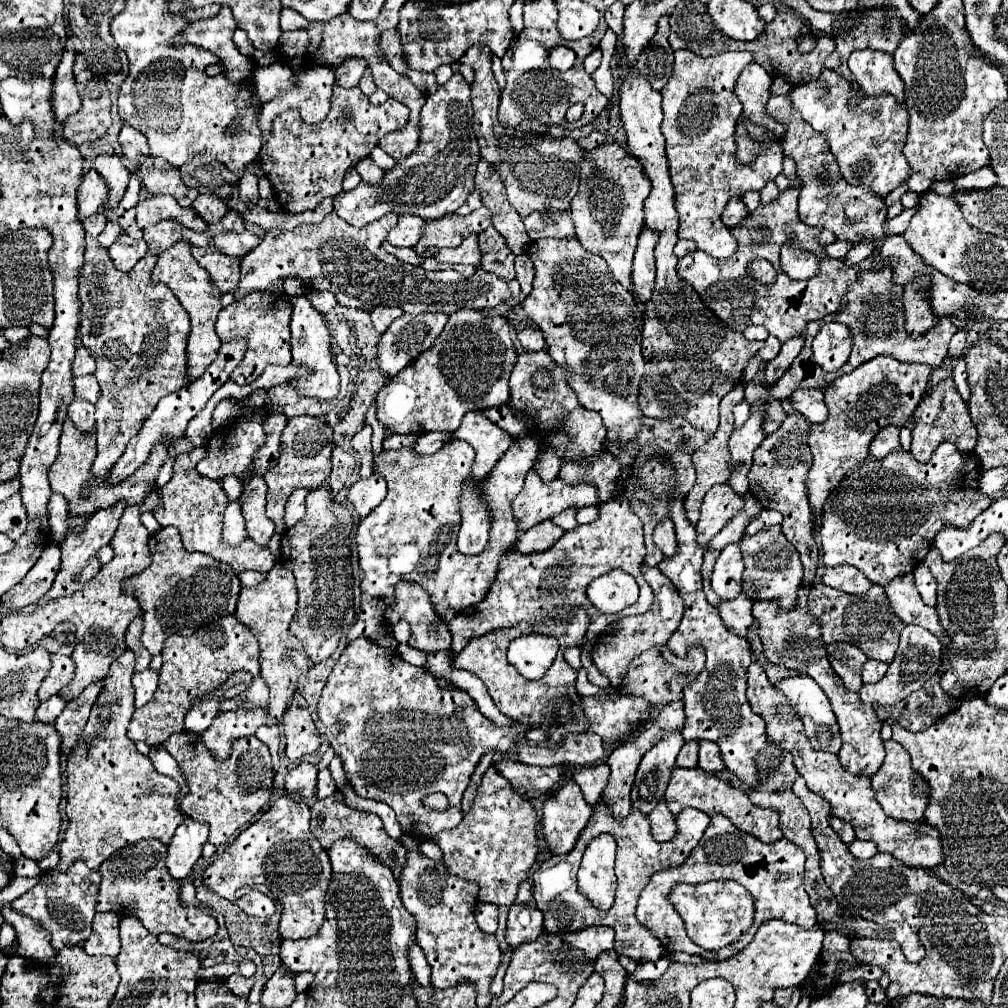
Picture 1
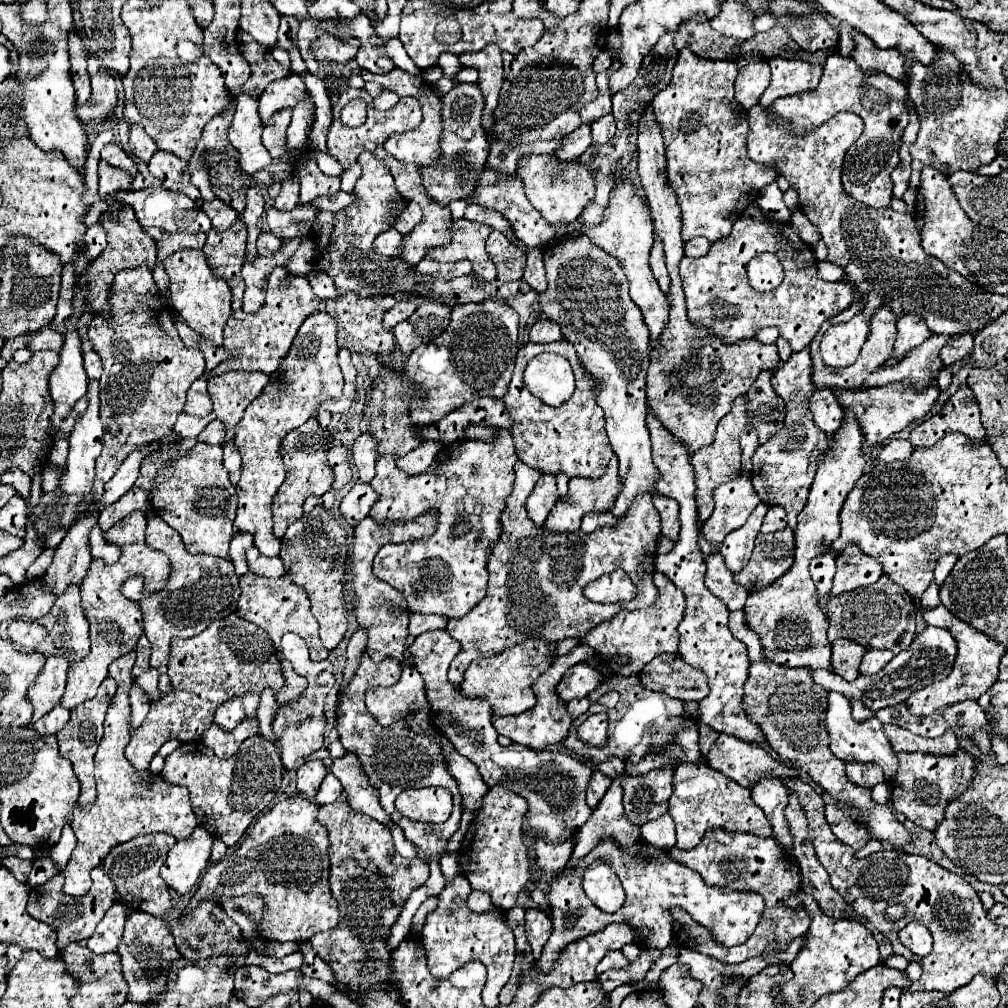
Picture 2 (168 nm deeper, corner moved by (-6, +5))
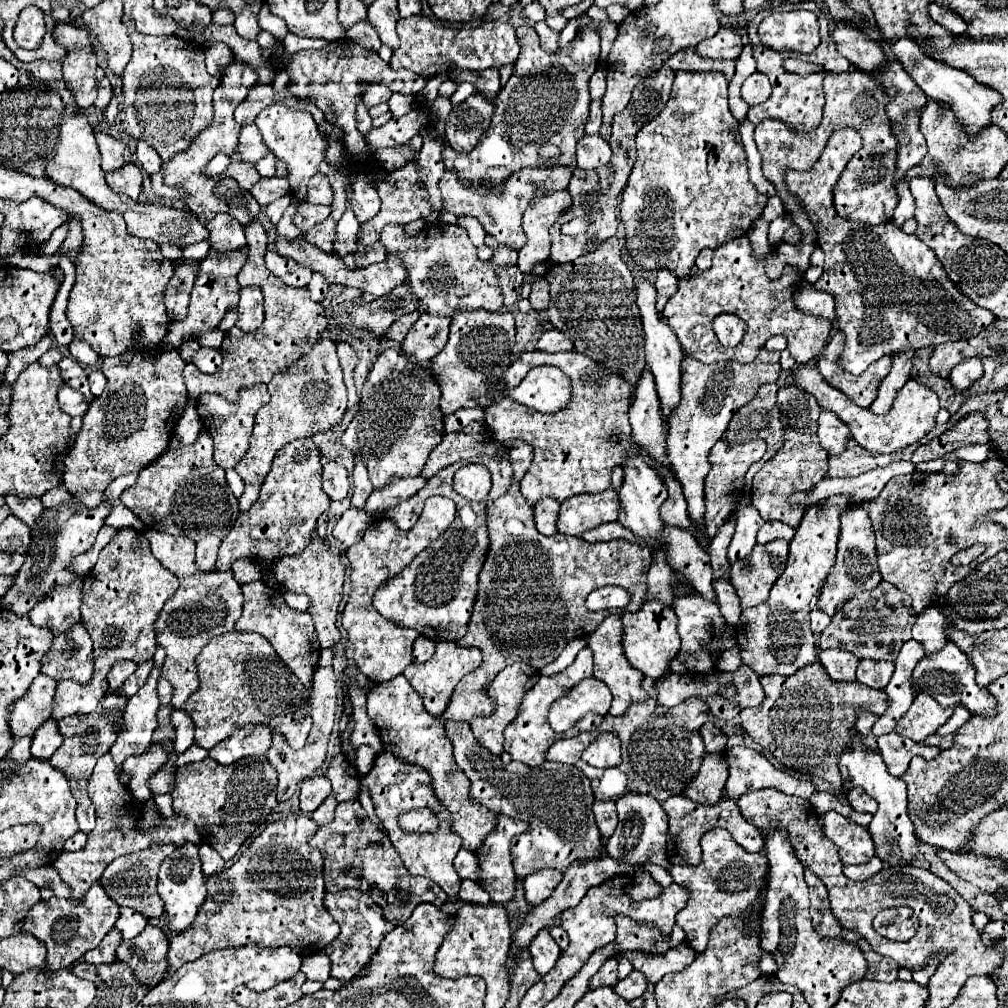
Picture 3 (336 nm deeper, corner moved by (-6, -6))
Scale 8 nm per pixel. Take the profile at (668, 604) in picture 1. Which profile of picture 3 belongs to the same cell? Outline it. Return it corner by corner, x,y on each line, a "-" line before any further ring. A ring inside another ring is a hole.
647,601
637,613
625,613
621,617
621,623
623,623
621,647
625,651
627,661
635,669
641,669
651,679
663,677
681,645
681,639
677,635
675,611
671,607
653,607
653,601

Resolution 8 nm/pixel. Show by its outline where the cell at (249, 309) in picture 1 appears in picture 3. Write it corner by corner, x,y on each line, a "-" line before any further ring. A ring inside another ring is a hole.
255,219
251,225
245,227
247,233
247,261
237,277
239,285
259,285
265,295
265,321
257,331
242,332
238,327
232,327
225,333
225,341
221,345
223,353
223,367
215,375
199,373
191,363
185,367
185,385
193,399
197,399
201,393
217,393
225,397
227,401
235,401
237,391
243,385
255,385
255,383
269,383
279,369
285,369
291,365
291,361
299,359
311,345
323,335
327,327
327,317
323,311
323,305
313,301
309,297
307,287
289,287
283,281
279,281
267,267
265,267
265,253
267,253
267,235
261,227
261,221

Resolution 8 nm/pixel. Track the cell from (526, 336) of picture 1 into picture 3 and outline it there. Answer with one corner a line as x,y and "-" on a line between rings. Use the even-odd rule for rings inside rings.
549,329
549,331
543,331
543,335
539,337
537,349
547,351
547,353
557,353
557,351
573,351
573,345
565,333
557,329

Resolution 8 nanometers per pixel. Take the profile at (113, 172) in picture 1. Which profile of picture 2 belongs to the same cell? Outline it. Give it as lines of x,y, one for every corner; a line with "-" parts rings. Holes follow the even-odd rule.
109,142
109,144
101,150
101,158
103,158
105,162
109,162
111,166
115,166
115,168
127,170
131,176
137,174
135,162
133,162
133,160
125,154
125,150
123,150
119,144
115,144
115,142

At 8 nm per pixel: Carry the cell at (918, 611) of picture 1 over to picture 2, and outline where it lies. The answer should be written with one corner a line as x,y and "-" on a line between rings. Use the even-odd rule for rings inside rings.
937,606
935,610
923,610
923,620
929,624
929,626
939,626
939,628
947,628
953,638
957,640
957,646
959,646
959,652
957,652
957,660
955,660
955,666
951,670
951,674
941,680
941,682
933,682
931,686
925,686
921,690
915,690
915,694
911,694
907,698
907,708
911,714
915,716
931,716
935,712
941,712
945,710
947,706
951,704
957,704
957,702
965,702
965,700
979,700
979,696
983,692
987,692
991,688
991,684
997,680
997,674
999,674
999,660
1001,656
1005,654
1005,648
995,642
993,638
985,636
983,632
975,630
973,626
961,622
959,618
955,618
945,606

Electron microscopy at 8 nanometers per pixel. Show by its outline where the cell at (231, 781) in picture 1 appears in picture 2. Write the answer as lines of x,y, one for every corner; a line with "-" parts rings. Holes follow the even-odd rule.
261,734
249,736
235,756
221,760
203,742
181,744
173,754
165,758
161,776
177,786
185,786
191,792
191,806
199,820
199,826
221,838
227,846
237,844
249,824
273,802
279,792
283,766
279,750
273,742

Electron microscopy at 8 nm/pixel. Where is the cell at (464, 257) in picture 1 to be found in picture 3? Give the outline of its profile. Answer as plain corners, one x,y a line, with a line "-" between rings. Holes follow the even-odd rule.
387,225
381,233
381,243
387,249
387,255
397,255
403,259
409,271
407,283
411,285
415,297
419,299
419,311
427,311
431,315
447,315
451,317
457,311
499,311
503,307
501,287
495,275
495,267
499,265
515,265
517,251
499,243
495,237
487,235
485,245
493,249
493,257
489,261
479,261
477,247
471,243
467,231
459,225
433,225
431,229
423,229
419,237
403,237
403,227

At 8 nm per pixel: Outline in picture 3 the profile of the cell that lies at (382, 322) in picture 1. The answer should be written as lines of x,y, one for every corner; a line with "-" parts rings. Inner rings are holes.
413,311
413,313
407,313
407,315
403,315
403,317
399,317
399,321
395,321
395,325
391,325
391,329
387,329
387,337
389,339
393,339
393,341
403,341
405,339
405,335
407,335
407,331
411,329
411,325
419,319
419,311

